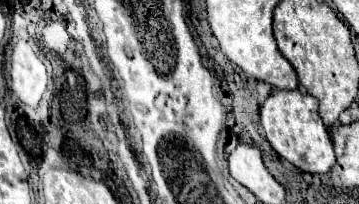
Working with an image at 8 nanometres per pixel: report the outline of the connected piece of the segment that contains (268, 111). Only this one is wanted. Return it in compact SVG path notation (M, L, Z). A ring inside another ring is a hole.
M274 89L260 109L260 123L274 151L298 169L306 173L326 173L336 163L336 153L328 129L318 115L318 101L312 95L300 89Z

